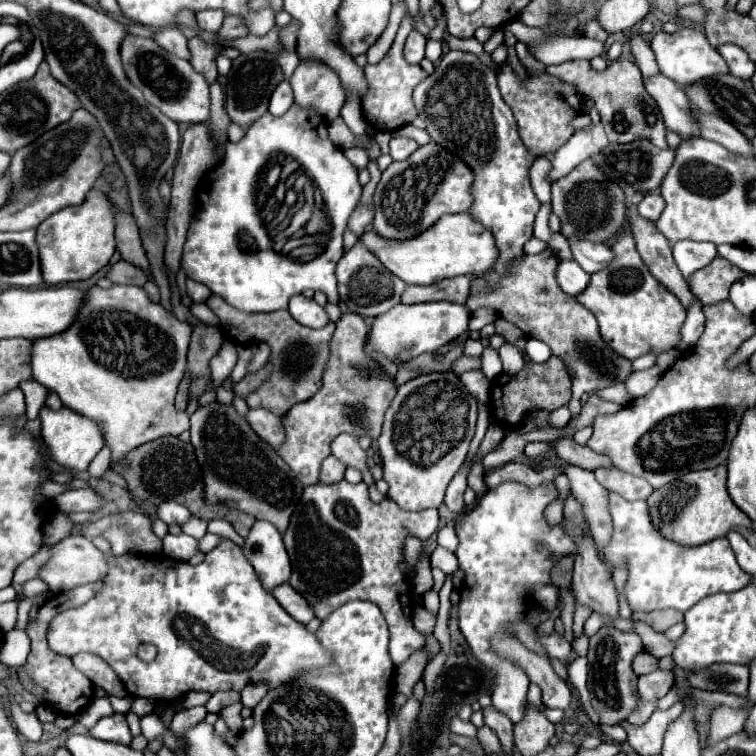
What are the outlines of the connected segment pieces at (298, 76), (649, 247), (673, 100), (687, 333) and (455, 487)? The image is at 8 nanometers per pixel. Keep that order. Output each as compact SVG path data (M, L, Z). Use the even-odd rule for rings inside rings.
M304 60L290 76L296 90L296 104L306 110L316 110L322 118L334 120L344 106L344 90L336 72L316 60Z
M636 206L628 210L628 222L632 224L632 234L634 234L634 240L636 240L636 246L644 264L672 294L678 296L678 300L684 306L688 306L694 300L694 294L690 292L684 278L680 276L680 270L676 268L670 240L662 232L656 230L654 222L638 216Z
M656 74L644 80L644 86L656 100L668 130L678 132L682 138L698 136L698 124L692 116L692 102L676 82L668 80L664 74Z
M694 300L692 306L688 306L688 318L686 318L684 328L682 328L682 342L678 346L680 352L692 350L696 346L698 338L704 332L704 324L706 324L706 316L702 312L702 304L698 300Z
M464 462L462 468L460 468L460 472L452 478L452 482L450 482L448 490L446 490L444 502L446 502L448 510L454 512L454 514L460 514L460 512L464 510L464 500L462 500L462 496L464 496L464 490L466 490L466 486L468 486L468 484L466 484L466 478L468 478L470 468L472 468L472 466L468 466L468 462Z

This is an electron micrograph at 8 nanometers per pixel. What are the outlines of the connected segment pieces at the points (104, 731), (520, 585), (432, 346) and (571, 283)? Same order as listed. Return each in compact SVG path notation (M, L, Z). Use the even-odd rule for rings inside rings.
M112 714L106 718L100 718L96 722L96 726L90 730L90 734L94 738L106 740L106 742L118 742L118 744L130 744L132 736L130 736L130 728L126 724L126 716L124 714Z
M500 484L500 488L486 492L456 530L460 544L454 554L466 572L458 604L460 630L472 652L476 652L476 658L494 672L492 704L498 712L508 716L512 724L518 724L526 714L530 680L524 670L490 650L490 638L496 632L506 632L506 624L520 620L524 596L532 592L536 584L550 584L550 568L562 556L576 554L572 540L560 532L560 526L548 526L544 520L544 508L556 498L558 492L554 484L544 484L544 488Z
M424 302L414 306L398 304L384 316L374 318L366 352L368 356L372 356L372 350L378 350L398 364L410 362L412 358L418 358L424 352L436 352L438 348L466 334L468 322L470 322L470 310L466 304L458 302Z
M560 260L556 270L556 282L562 292L578 296L588 286L590 274L586 274L576 260Z

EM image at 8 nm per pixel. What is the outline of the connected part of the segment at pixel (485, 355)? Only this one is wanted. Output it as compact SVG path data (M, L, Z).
M486 346L482 352L482 372L490 380L494 380L502 372L502 362L498 358L498 350L494 350L492 346Z

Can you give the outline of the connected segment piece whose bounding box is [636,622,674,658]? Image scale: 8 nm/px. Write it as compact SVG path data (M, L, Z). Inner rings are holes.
M636 622L636 634L642 636L642 642L644 642L646 652L650 652L650 654L656 656L656 658L670 656L672 650L674 650L674 642L670 642L664 634L654 632L654 630L652 630L648 624L644 624L644 622Z

